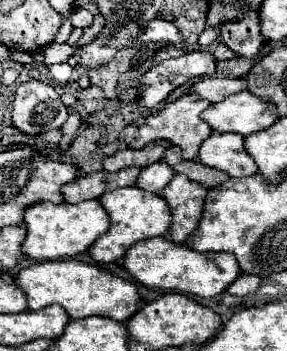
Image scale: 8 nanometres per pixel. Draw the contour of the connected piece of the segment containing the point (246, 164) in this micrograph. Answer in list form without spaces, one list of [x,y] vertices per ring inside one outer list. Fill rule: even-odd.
[[[210,134],[200,146],[196,162],[236,178],[258,172],[256,162],[244,150],[244,136],[240,134]]]

